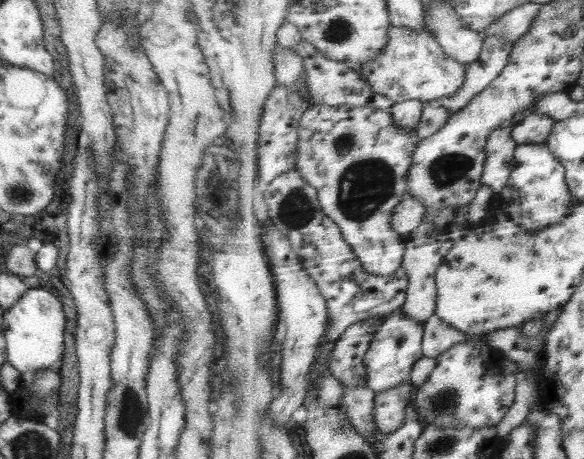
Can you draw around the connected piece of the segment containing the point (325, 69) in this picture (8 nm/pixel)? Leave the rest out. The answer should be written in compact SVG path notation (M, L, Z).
M303 40L299 45L294 47L294 51L304 57L306 79L304 85L309 85L307 91L309 101L318 105L330 106L375 106L377 109L392 108L396 101L393 101L387 94L377 93L371 84L364 79L362 72L357 69L356 65L348 61L337 61L333 58L327 57L317 46L313 46L306 40Z

